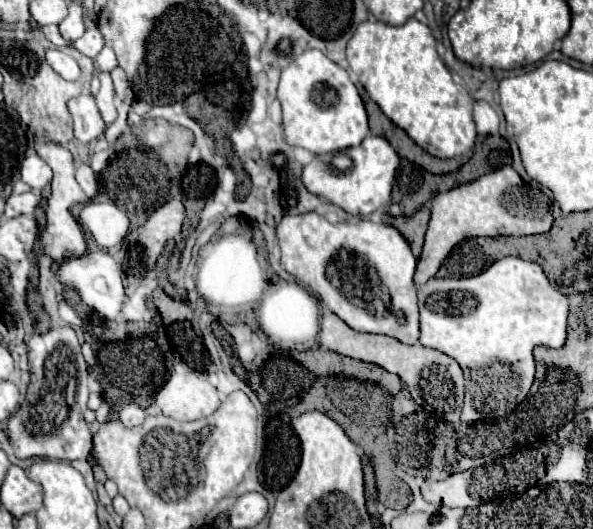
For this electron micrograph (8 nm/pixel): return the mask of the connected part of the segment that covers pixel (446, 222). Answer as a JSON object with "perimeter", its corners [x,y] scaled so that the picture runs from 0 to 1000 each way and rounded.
{"perimeter":[[[850,314],[836,325],[816,329],[793,348],[779,348],[755,363],[745,363],[725,382],[725,423],[715,454],[715,473],[705,491],[698,537],[712,541],[735,522],[745,491],[782,450],[799,446],[890,446],[914,442],[931,431],[931,382],[907,355],[884,348],[863,314]]]}

